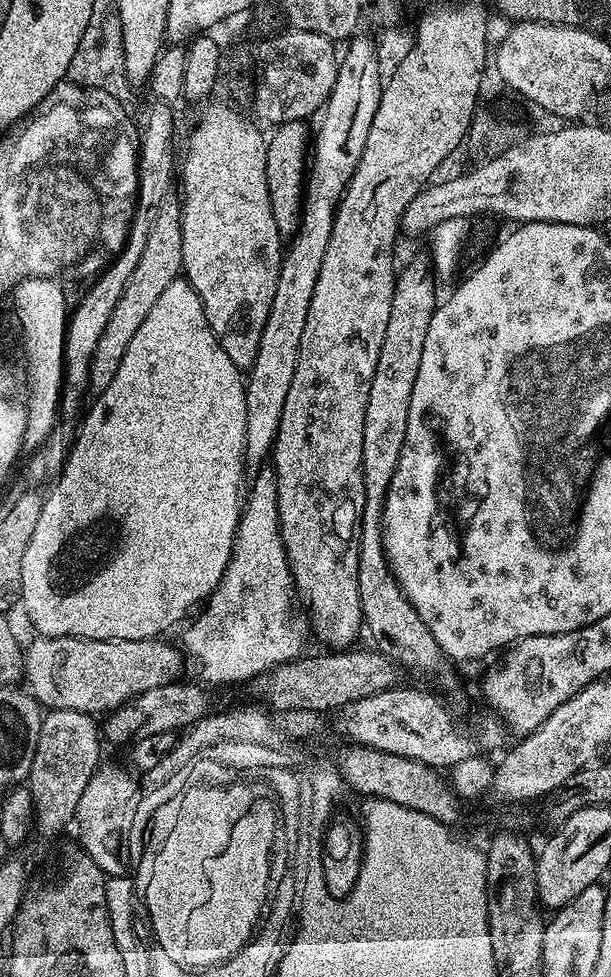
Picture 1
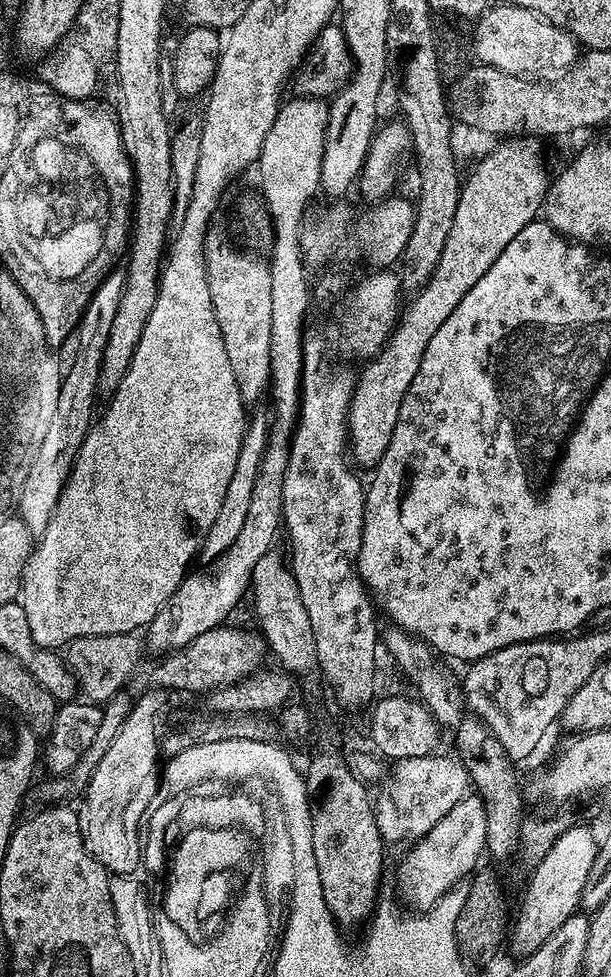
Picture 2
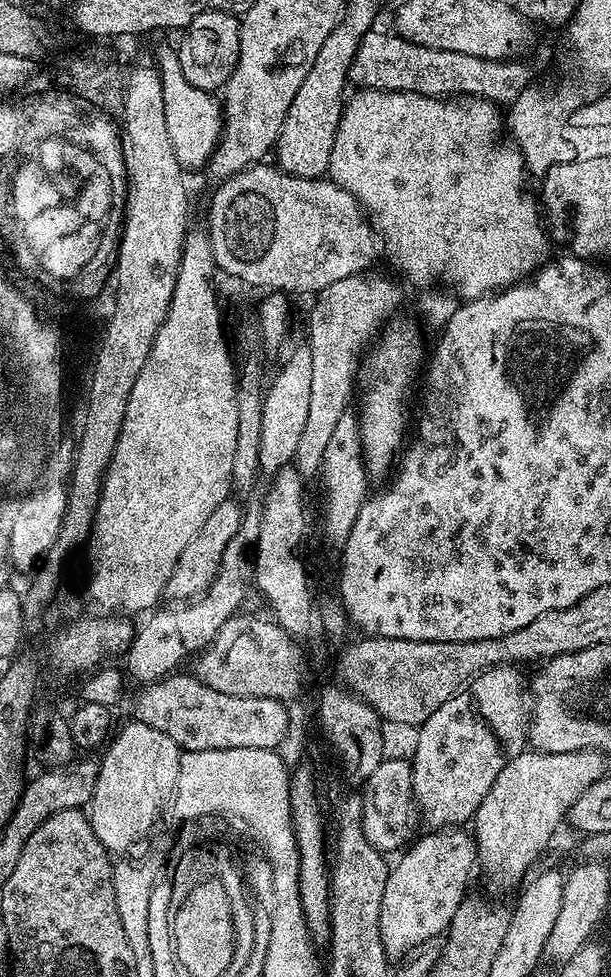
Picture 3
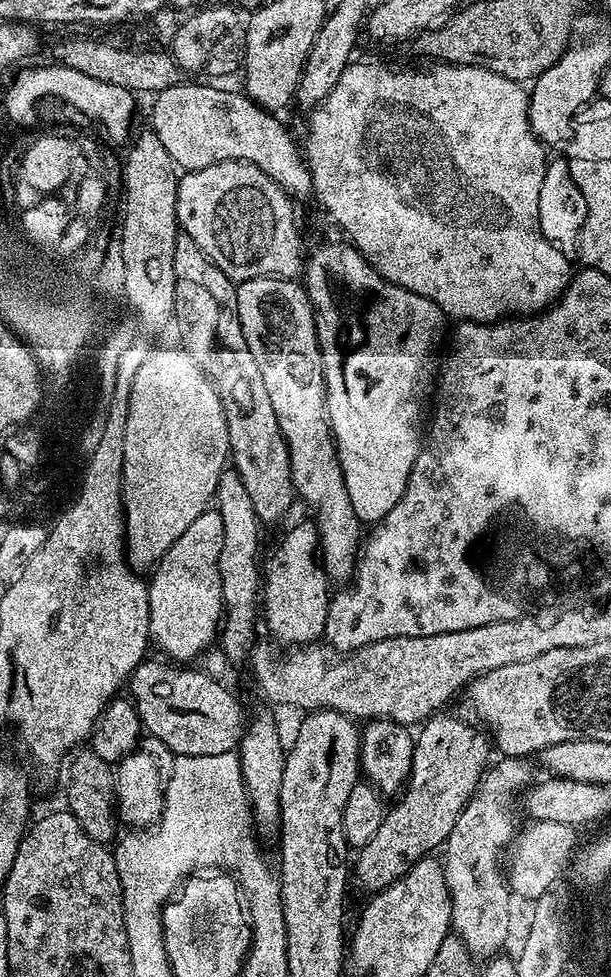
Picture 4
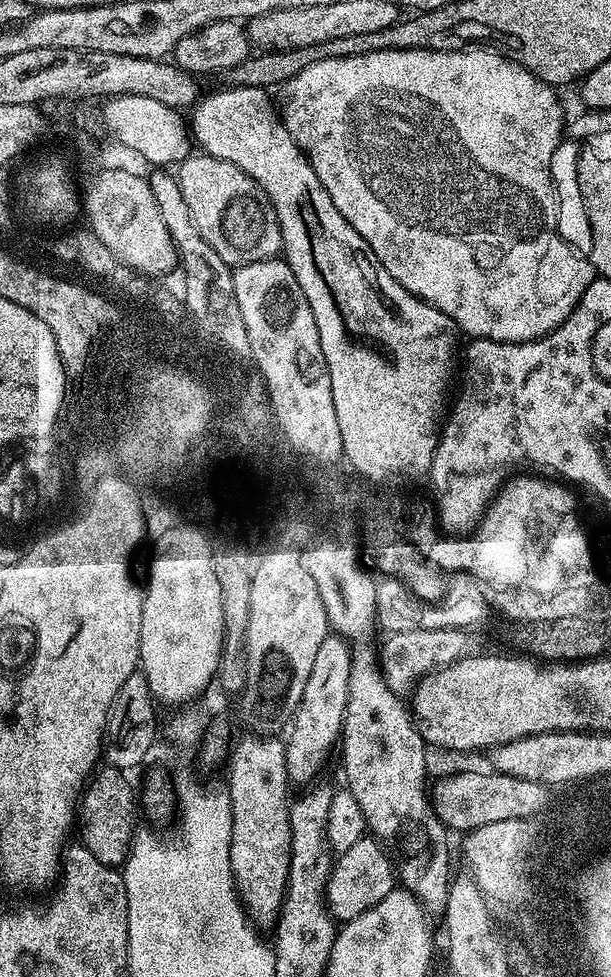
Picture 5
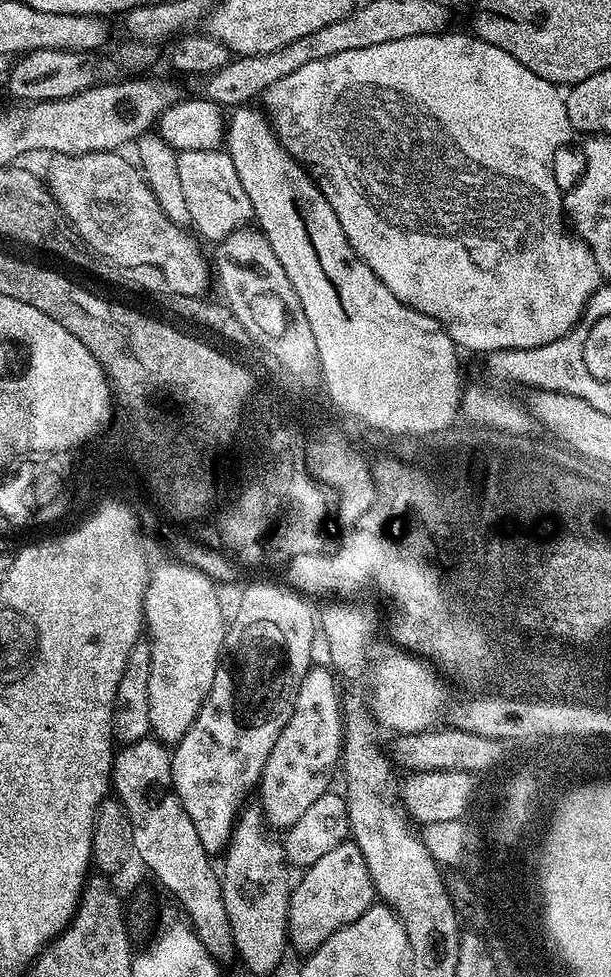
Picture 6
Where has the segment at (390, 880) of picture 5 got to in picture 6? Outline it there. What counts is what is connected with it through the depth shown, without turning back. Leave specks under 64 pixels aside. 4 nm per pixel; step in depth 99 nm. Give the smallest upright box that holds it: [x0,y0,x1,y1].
[288,842,377,954]

